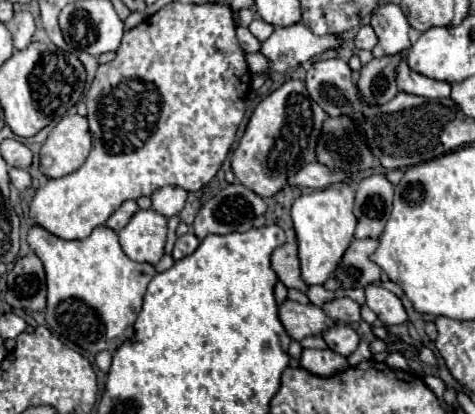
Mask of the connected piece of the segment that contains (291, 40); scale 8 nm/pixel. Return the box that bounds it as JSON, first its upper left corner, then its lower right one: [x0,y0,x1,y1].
[261,22,339,72]

